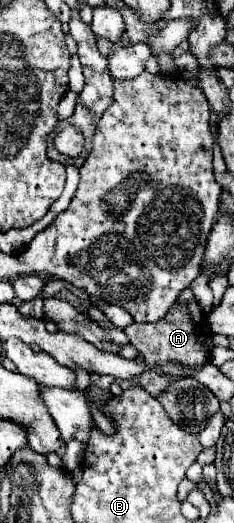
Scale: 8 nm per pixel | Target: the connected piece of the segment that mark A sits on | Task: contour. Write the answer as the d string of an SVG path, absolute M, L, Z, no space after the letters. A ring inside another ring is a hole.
M187 288L183 290L183 294L179 294L175 306L171 306L165 318L161 318L155 324L133 322L131 326L123 328L123 332L129 336L129 344L135 346L135 350L143 356L143 362L147 362L147 366L163 366L163 362L175 362L177 366L195 368L211 362L211 350L205 346L205 340L209 336L205 334L205 328L201 330L199 322L207 322L205 314L201 312L201 306L193 296L193 290Z

